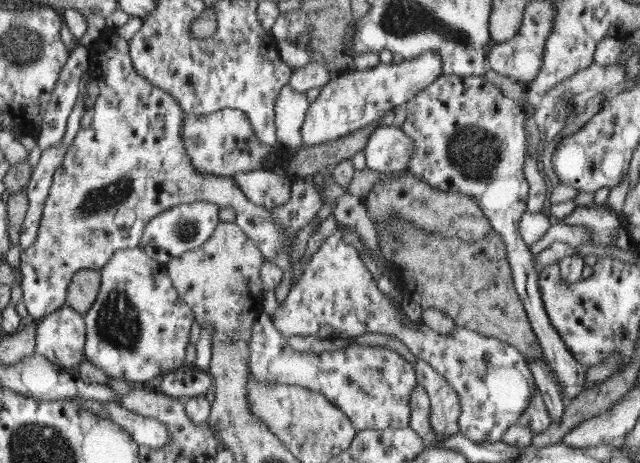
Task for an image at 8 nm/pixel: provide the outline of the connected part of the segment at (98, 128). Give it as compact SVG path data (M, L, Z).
M96 39L92 43L92 50L90 50L90 56L94 60L96 56L96 64L102 72L100 78L96 78L100 92L98 98L96 99L95 106L84 112L82 118L80 119L80 126L78 132L70 144L70 148L66 150L64 154L64 160L56 168L56 172L53 174L53 181L50 185L50 191L48 191L48 197L44 201L44 207L42 207L42 218L40 220L39 230L37 231L37 238L34 244L30 246L26 251L21 252L21 264L19 270L22 274L21 288L23 291L23 302L25 303L26 309L29 314L29 320L39 321L46 315L51 312L58 311L60 308L67 303L67 293L71 285L71 280L74 276L84 269L98 269L101 270L105 267L110 261L111 257L115 255L117 251L124 249L132 249L139 247L140 240L143 239L143 233L146 231L146 226L151 223L153 219L156 218L156 215L167 211L168 209L175 207L176 205L182 203L193 203L196 201L205 200L208 202L214 202L219 205L219 208L226 208L231 206L236 214L237 220L236 225L239 225L244 233L254 241L260 250L263 252L263 257L267 257L270 263L273 262L274 258L279 252L286 255L286 258L290 260L290 255L294 250L294 242L296 238L284 234L284 228L274 221L272 213L267 208L263 206L258 206L254 204L252 200L246 198L246 194L234 184L233 177L218 177L213 176L212 174L203 174L200 175L198 169L195 168L195 165L192 164L191 158L188 157L187 149L184 148L184 140L182 140L182 131L184 131L184 115L186 113L180 108L179 102L175 97L168 93L166 89L162 89L157 85L153 85L151 81L144 77L134 66L134 61L130 58L130 44L124 40L104 40Z

